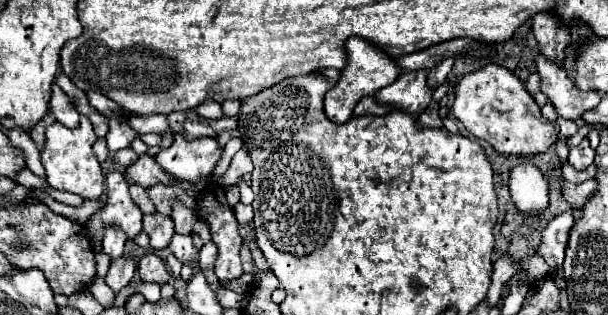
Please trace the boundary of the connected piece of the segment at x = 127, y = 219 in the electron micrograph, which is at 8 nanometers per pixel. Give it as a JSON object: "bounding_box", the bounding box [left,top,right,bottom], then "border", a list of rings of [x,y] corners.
{"bounding_box":[85,172,143,238],"border":[[[121,172],[107,174],[107,204],[97,214],[93,214],[85,223],[85,228],[93,232],[104,232],[108,225],[121,226],[121,230],[135,238],[141,232],[143,212],[133,202],[129,194],[129,186]]]}

